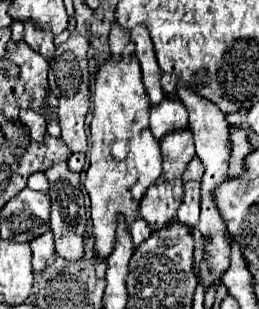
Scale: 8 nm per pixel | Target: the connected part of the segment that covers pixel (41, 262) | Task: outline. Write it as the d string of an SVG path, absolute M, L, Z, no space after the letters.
M43 233L41 237L31 241L31 251L33 251L33 269L43 271L47 265L47 259L55 253L53 245L53 233Z

